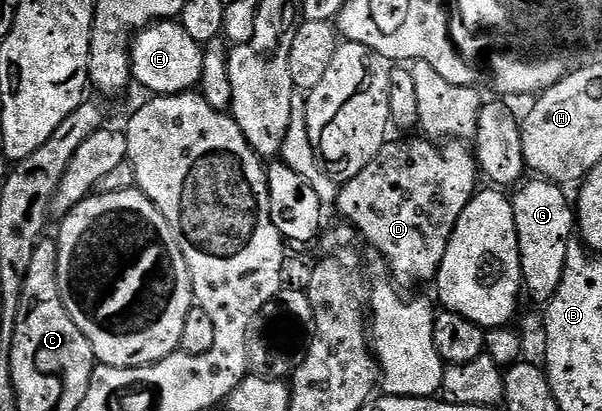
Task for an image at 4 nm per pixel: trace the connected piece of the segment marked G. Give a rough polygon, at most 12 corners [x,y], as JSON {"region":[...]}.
{"region":[[531,177],[511,199],[523,285],[557,293],[575,208],[560,184]]}

